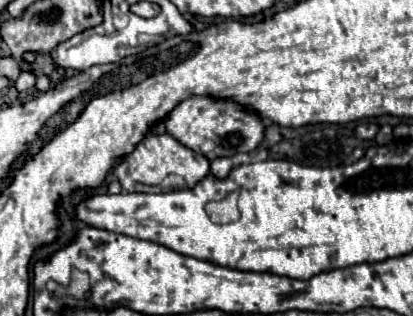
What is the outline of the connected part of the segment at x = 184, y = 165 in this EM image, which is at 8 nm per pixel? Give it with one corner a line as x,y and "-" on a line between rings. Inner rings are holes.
148,133
144,137
144,141
134,149
134,153
126,155
116,167
116,177
120,181
120,185
124,187
124,191
140,191
140,187
148,187
148,185
160,185
168,175
180,175
188,187
194,187
198,181
202,181
208,173
210,173
210,161
204,159
204,155
180,145
174,137
166,135
154,135

